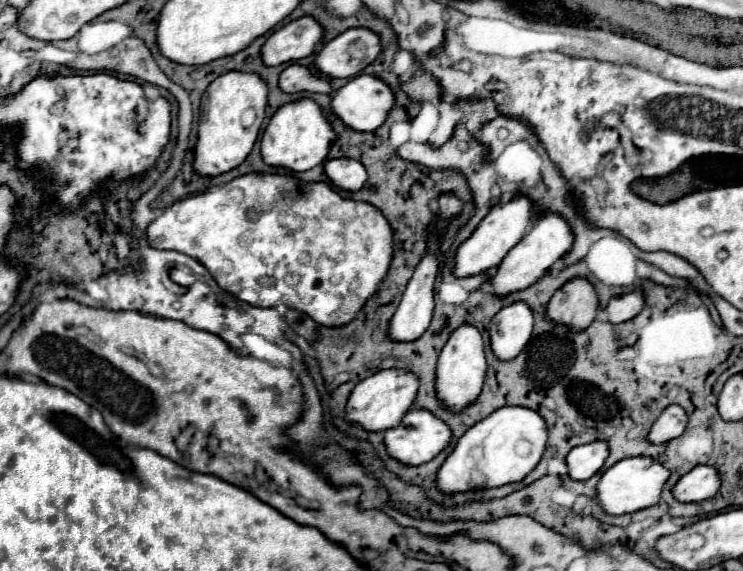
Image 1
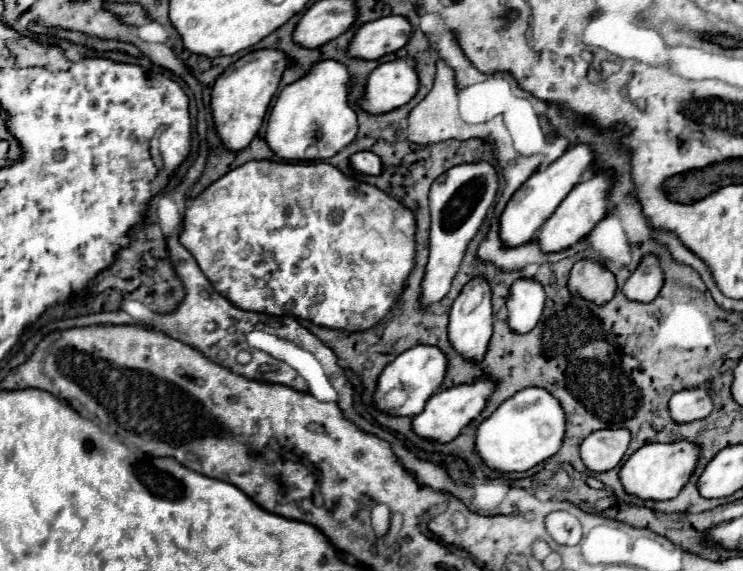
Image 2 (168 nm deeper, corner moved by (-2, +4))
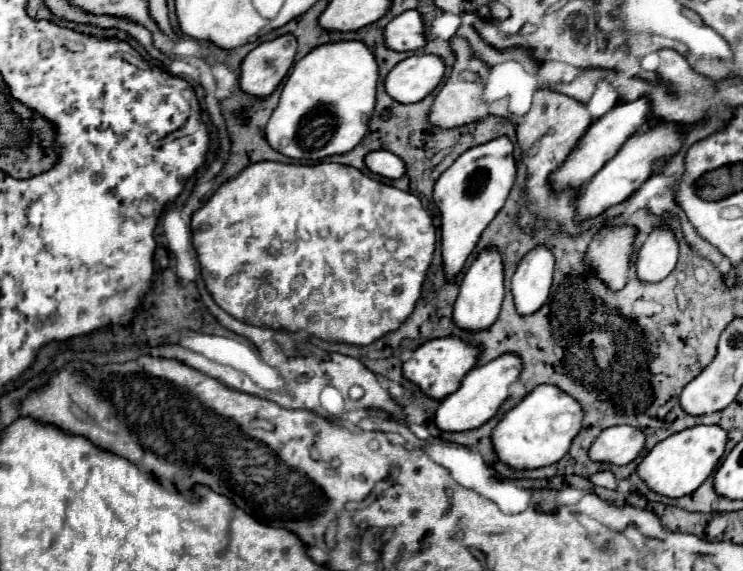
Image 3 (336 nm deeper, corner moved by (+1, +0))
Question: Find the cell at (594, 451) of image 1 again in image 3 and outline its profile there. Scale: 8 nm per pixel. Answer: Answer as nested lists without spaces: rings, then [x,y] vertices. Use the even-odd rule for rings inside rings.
[[[616,426],[606,428],[600,436],[592,442],[588,450],[588,458],[592,462],[606,462],[624,466],[632,462],[644,448],[644,434],[632,426]]]

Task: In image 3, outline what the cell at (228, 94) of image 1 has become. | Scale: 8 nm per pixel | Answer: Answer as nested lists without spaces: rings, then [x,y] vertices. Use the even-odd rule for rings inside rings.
[[[286,34],[256,46],[240,64],[240,90],[266,100],[288,74],[296,54],[296,38]]]

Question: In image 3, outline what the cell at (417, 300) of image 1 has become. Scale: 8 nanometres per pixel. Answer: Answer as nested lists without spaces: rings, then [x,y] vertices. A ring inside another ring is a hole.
[[[496,138],[492,142],[466,150],[456,162],[436,180],[432,200],[440,210],[440,242],[444,260],[444,278],[452,282],[462,270],[466,258],[472,254],[482,230],[490,224],[496,212],[504,206],[508,192],[514,184],[514,144],[508,138]]]

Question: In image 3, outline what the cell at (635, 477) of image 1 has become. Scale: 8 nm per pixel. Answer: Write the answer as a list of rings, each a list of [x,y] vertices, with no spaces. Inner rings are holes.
[[[694,426],[686,428],[670,438],[658,442],[636,468],[636,474],[646,482],[646,486],[668,498],[680,498],[694,492],[716,468],[720,456],[724,454],[726,432],[720,426]]]

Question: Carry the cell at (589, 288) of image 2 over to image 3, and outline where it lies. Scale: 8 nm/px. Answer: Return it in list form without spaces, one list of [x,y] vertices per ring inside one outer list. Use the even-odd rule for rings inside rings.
[[[608,226],[602,228],[588,246],[584,262],[604,280],[604,284],[618,292],[624,288],[630,274],[632,240],[636,230],[632,226]]]

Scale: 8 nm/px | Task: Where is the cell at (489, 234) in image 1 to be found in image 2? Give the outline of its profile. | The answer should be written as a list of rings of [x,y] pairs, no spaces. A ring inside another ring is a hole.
[[[575,144],[563,152],[561,158],[535,172],[509,200],[503,216],[501,216],[501,240],[505,246],[525,244],[535,236],[535,232],[543,226],[543,222],[557,210],[557,206],[565,200],[571,188],[581,180],[581,176],[591,168],[595,160],[595,152],[587,144]]]

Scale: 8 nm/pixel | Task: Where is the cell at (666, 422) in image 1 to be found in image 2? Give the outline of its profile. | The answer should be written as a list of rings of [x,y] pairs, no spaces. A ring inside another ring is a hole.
[[[697,386],[697,388],[685,388],[671,396],[669,410],[675,422],[693,422],[707,418],[713,410],[713,398],[709,386]]]

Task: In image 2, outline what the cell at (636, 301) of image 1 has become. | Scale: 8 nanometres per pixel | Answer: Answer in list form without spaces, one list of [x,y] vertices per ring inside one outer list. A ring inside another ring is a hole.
[[[647,254],[641,258],[637,270],[629,276],[623,286],[623,292],[629,300],[651,302],[663,286],[663,268],[655,254]]]

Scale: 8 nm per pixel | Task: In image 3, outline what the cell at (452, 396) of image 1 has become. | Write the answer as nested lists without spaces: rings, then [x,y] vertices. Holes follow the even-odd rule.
[[[488,248],[484,252],[478,254],[478,258],[474,260],[474,264],[468,268],[468,272],[464,274],[464,280],[460,284],[460,292],[458,298],[454,302],[454,312],[452,312],[452,320],[460,330],[466,332],[480,332],[480,330],[488,330],[500,312],[502,306],[502,298],[504,298],[504,270],[502,270],[502,258],[498,254],[498,250]]]

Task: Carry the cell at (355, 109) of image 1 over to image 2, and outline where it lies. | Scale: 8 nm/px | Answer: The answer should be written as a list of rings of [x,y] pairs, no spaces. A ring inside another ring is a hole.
[[[397,58],[377,66],[367,80],[365,98],[359,102],[369,114],[385,114],[407,104],[419,90],[413,58]]]

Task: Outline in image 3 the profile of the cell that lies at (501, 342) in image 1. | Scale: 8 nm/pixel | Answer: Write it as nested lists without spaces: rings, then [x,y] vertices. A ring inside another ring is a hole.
[[[546,248],[528,252],[512,276],[514,306],[520,316],[530,316],[548,300],[554,272],[554,256]]]

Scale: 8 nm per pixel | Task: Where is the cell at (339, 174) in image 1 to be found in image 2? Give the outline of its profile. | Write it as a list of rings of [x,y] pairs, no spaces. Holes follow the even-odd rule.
[[[357,152],[351,156],[351,164],[361,174],[381,174],[383,162],[375,152]]]

